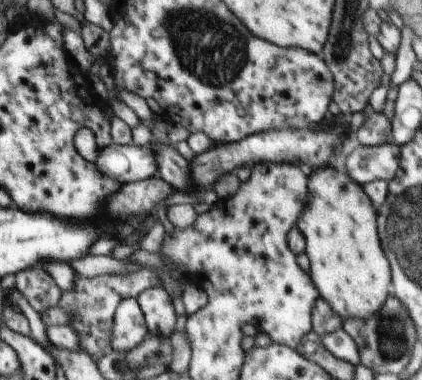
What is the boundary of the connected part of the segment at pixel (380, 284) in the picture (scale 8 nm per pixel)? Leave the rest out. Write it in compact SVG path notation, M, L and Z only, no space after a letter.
M329 165L308 174L308 200L295 225L304 235L305 253L310 261L309 275L315 287L318 287L320 297L327 301L343 320L367 319L376 313L391 294L391 269L378 236L378 214L365 190L349 177L346 169L338 171Z

